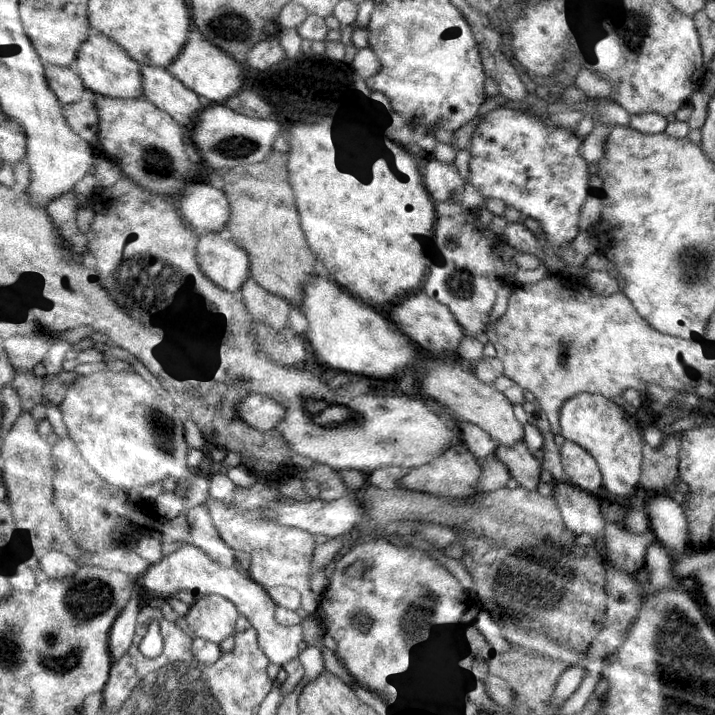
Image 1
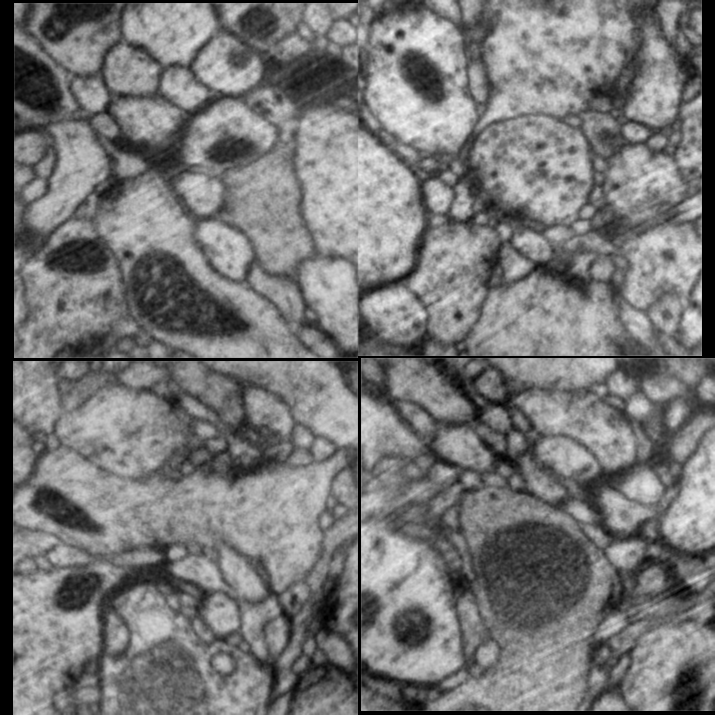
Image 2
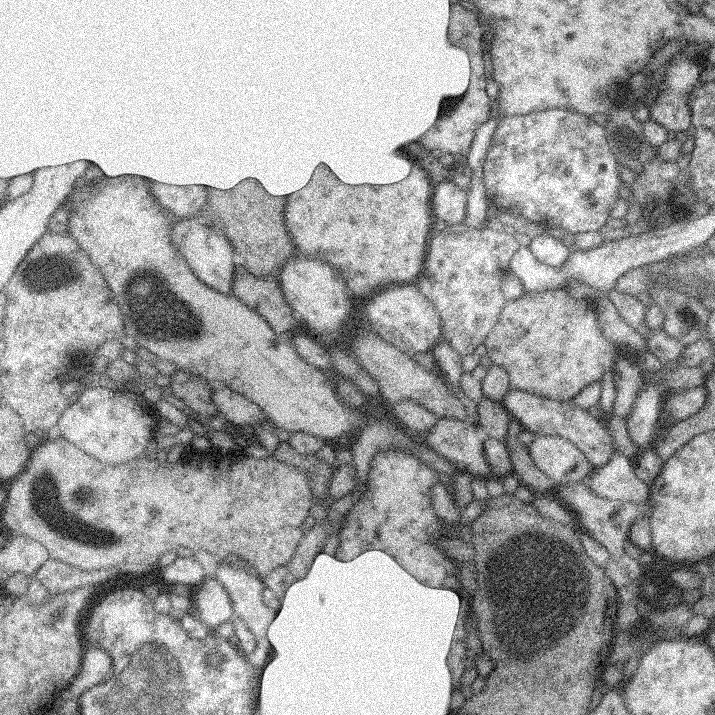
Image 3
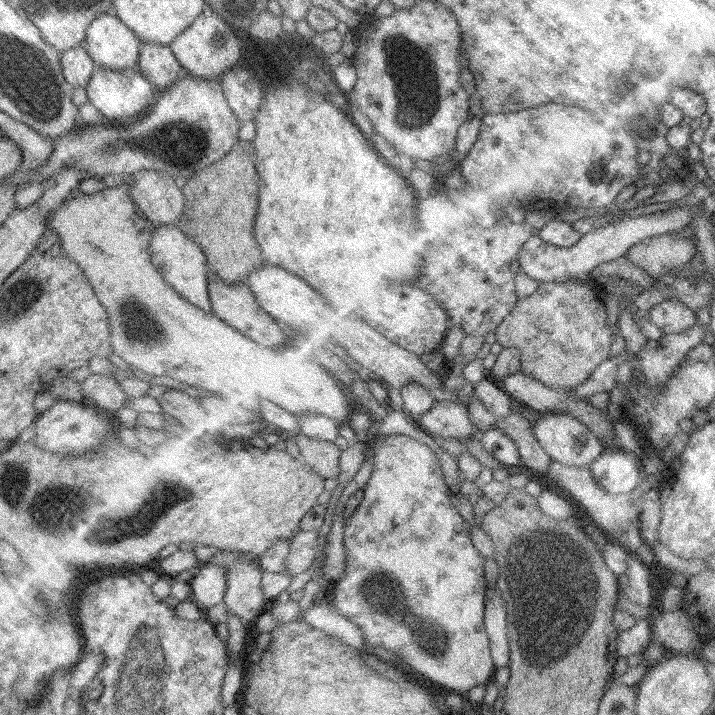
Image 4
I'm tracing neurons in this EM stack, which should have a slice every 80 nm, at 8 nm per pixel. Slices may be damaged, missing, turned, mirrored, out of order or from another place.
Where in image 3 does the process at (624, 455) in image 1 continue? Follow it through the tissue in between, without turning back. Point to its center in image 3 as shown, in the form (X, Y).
(545, 417)

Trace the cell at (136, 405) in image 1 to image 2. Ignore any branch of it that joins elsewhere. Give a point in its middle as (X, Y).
(127, 433)

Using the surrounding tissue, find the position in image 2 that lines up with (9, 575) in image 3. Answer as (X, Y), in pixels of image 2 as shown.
(20, 560)

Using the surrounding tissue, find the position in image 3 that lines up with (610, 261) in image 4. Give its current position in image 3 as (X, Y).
(601, 286)

